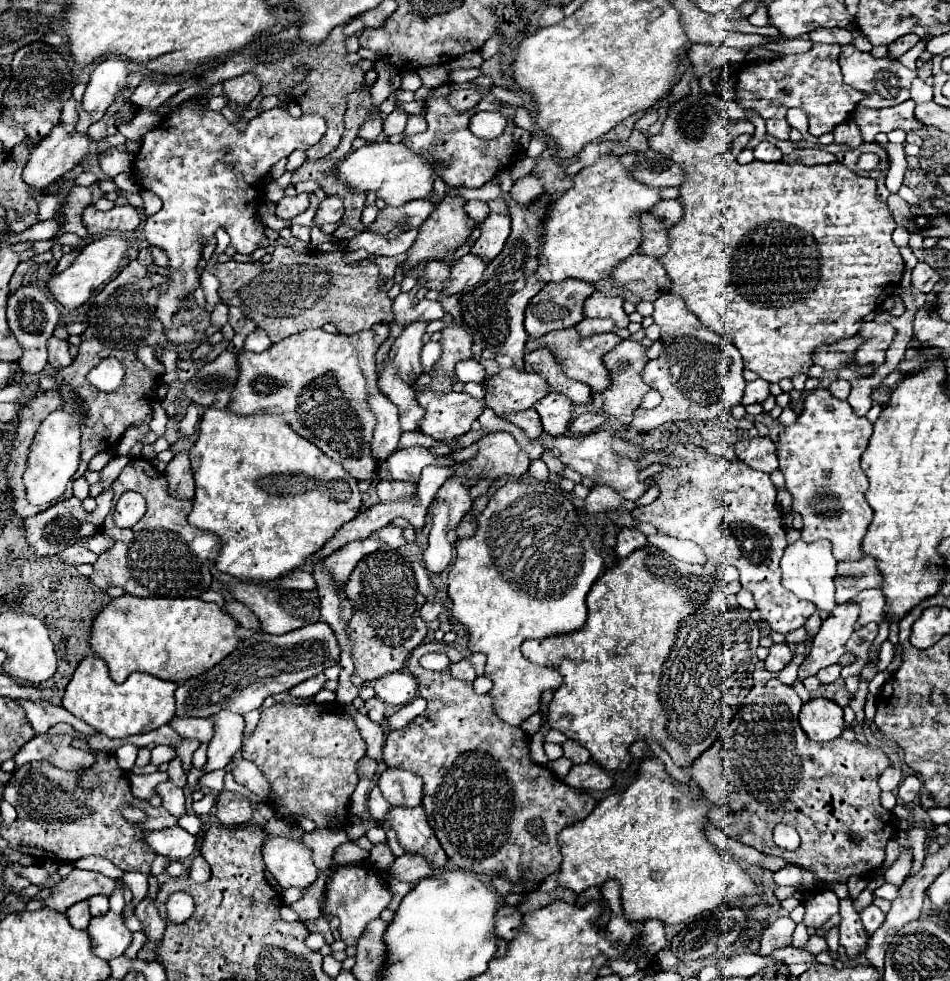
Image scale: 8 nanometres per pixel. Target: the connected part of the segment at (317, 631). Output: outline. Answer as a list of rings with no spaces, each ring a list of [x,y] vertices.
[[[324,622],[292,630],[290,634],[270,636],[266,632],[254,632],[238,642],[236,650],[218,662],[212,670],[188,678],[176,690],[176,718],[208,718],[220,710],[234,714],[246,714],[262,706],[264,698],[286,692],[296,684],[324,672],[340,662],[340,646]]]

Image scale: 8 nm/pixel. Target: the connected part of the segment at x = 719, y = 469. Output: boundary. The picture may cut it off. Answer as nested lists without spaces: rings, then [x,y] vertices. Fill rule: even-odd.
[[[670,444],[666,456],[678,458],[684,464],[660,464],[660,472],[652,476],[660,494],[652,504],[634,508],[634,520],[648,522],[672,538],[696,542],[708,562],[716,568],[736,566],[740,572],[740,584],[750,590],[756,600],[760,620],[774,632],[788,634],[802,628],[814,614],[816,606],[800,600],[782,586],[780,558],[788,542],[782,526],[782,512],[776,506],[776,488],[770,476],[750,470],[742,462],[718,458],[694,444]]]

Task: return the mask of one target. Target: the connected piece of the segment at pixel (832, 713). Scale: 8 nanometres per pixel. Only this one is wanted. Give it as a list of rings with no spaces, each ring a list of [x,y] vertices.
[[[814,698],[802,706],[798,722],[814,742],[830,742],[844,730],[842,708],[826,698]]]

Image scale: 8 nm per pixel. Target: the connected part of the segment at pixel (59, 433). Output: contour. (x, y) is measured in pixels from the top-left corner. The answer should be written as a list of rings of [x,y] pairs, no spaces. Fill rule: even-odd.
[[[56,410],[49,414],[38,428],[34,436],[34,442],[30,446],[30,456],[28,456],[28,468],[24,472],[24,484],[26,484],[26,494],[28,502],[34,506],[48,506],[56,502],[64,490],[68,480],[74,476],[78,470],[78,460],[80,460],[80,426],[84,424],[84,410]]]

